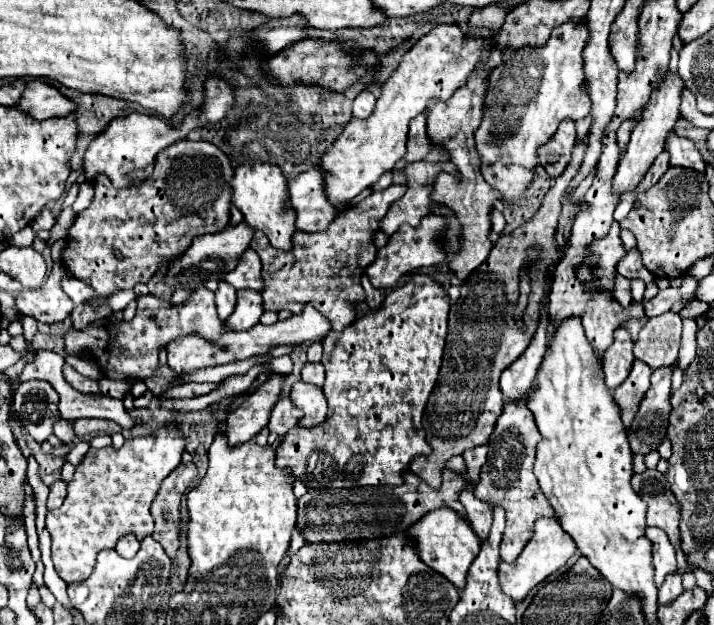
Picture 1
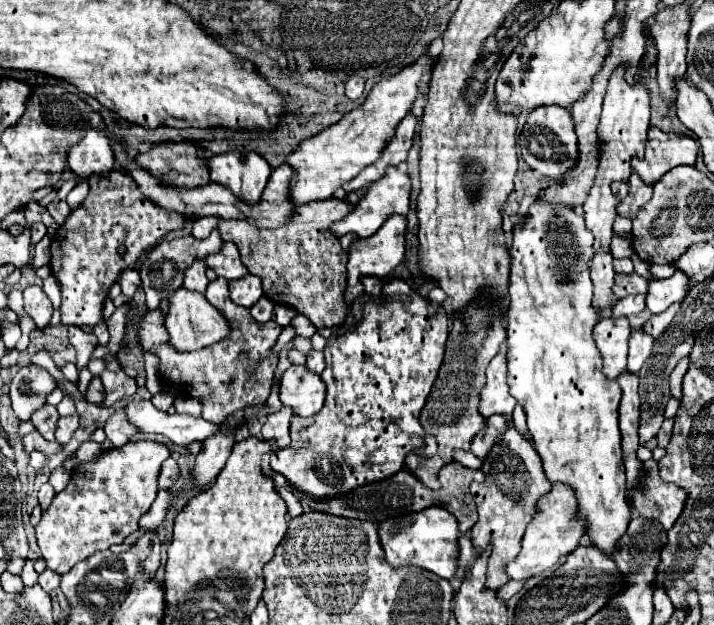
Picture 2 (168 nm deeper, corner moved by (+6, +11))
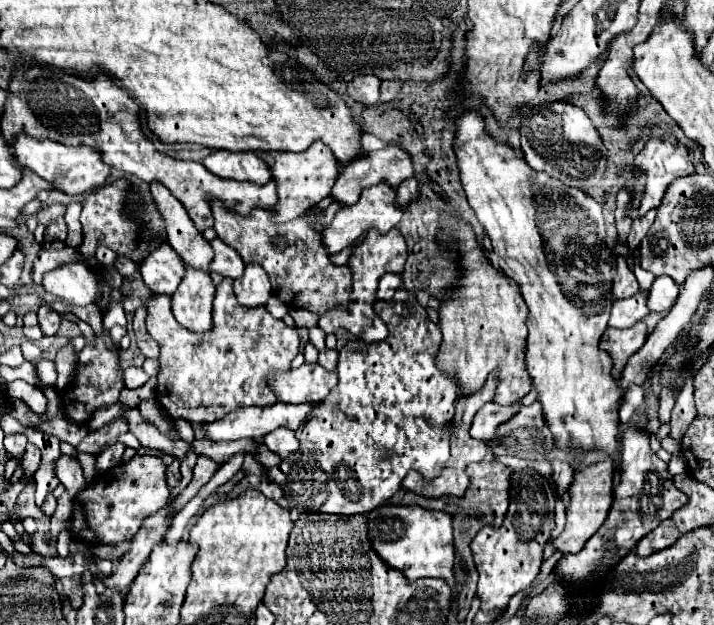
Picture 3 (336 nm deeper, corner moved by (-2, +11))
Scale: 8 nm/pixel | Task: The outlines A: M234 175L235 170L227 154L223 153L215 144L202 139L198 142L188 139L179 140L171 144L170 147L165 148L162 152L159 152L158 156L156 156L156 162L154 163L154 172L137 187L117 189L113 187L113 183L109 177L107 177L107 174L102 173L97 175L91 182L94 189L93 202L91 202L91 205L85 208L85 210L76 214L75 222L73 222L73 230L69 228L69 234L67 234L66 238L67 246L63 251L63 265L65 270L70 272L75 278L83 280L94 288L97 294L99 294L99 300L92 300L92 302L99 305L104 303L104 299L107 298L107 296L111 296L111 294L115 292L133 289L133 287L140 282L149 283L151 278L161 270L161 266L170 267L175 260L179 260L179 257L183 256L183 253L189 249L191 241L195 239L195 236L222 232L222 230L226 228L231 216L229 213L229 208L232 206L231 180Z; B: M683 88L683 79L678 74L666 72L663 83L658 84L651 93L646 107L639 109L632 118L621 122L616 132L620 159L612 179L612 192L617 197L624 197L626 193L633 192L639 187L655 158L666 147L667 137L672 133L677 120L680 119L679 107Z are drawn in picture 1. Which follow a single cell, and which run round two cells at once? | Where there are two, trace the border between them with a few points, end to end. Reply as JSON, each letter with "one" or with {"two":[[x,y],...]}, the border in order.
{"A":"one","B":{"two":[[645,107],[640,119],[631,128],[626,151],[621,157]]}}

